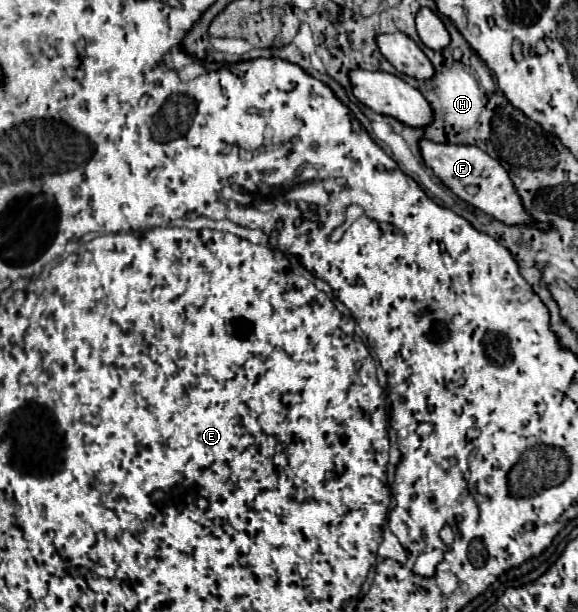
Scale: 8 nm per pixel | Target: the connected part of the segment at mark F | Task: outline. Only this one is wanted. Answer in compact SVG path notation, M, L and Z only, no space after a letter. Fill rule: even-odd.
M419 140L419 150L425 166L429 166L435 176L463 202L483 210L495 220L505 224L531 224L531 216L523 212L515 186L503 166L497 160L491 160L487 152L477 146L453 146L453 144L435 144L431 140Z

